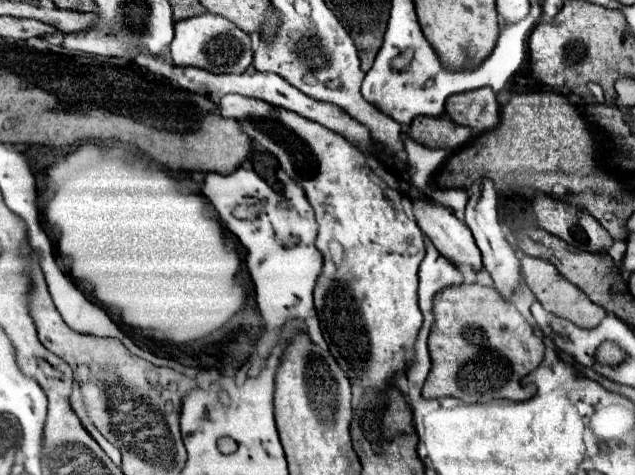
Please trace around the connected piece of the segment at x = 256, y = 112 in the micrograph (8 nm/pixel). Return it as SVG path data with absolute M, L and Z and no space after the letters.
M226 94L218 106L222 116L236 118L242 130L252 136L256 144L272 152L282 170L304 188L318 224L316 248L324 256L324 268L314 288L322 334L348 378L356 378L364 388L386 388L398 370L410 366L414 340L422 326L418 308L418 266L424 260L424 242L418 224L402 208L402 192L390 188L374 174L360 148L322 124L302 118L296 112L276 108L264 100L236 94Z

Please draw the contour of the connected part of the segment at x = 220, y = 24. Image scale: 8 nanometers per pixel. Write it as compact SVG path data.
M204 12L194 18L176 22L174 40L170 44L172 62L176 66L194 66L212 74L242 74L252 64L252 40L230 20Z

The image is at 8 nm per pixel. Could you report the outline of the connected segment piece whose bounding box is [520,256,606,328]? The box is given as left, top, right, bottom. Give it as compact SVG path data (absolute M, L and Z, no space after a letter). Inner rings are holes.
M522 256L520 260L520 272L524 282L528 284L528 288L534 292L534 296L538 298L538 302L552 314L566 318L574 324L578 324L580 328L594 328L600 324L600 320L606 316L606 310L598 304L594 304L580 288L576 288L574 284L570 284L550 262L542 260L542 258L534 258L534 256Z

